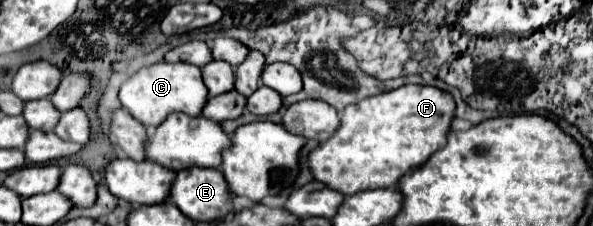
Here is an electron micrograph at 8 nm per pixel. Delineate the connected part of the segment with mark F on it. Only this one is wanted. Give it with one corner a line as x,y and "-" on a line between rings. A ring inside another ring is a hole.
404,85
394,91
386,91
374,97
368,97
356,105
348,105
342,115
340,129
318,149
310,153
310,167
316,181
326,183
328,187
340,191
342,195
354,195
364,189
378,187
396,187
398,179
414,167
420,167
434,151
446,145
450,125
454,119
456,103
448,91
428,85

